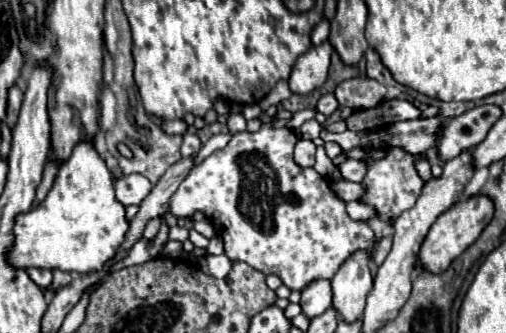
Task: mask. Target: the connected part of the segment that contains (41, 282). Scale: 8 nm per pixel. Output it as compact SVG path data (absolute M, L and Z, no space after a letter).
M27 269L27 273L41 289L47 289L53 281L53 273L49 269Z

